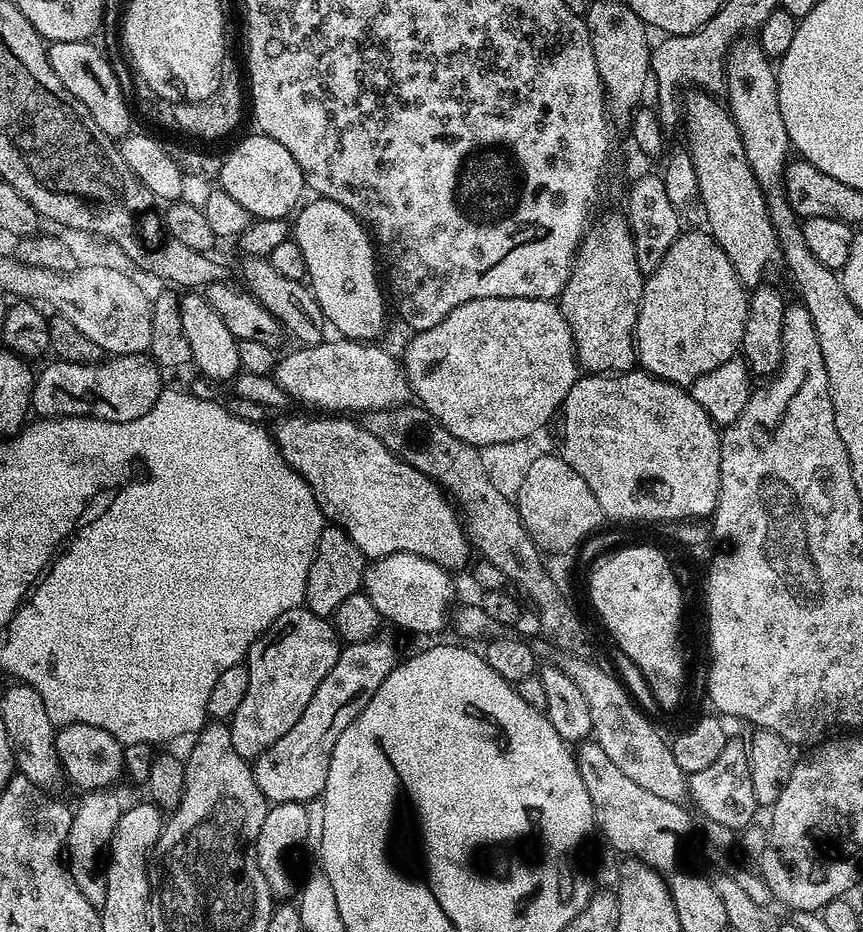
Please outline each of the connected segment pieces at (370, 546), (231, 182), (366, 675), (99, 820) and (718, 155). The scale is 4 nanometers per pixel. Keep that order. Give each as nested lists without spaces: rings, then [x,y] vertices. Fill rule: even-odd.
[[[328,414],[317,416],[320,416],[317,420],[312,416],[288,416],[278,421],[274,427],[276,446],[284,456],[284,461],[308,483],[325,517],[344,528],[350,538],[354,538],[354,546],[362,550],[365,558],[409,552],[445,570],[467,569],[470,564],[468,537],[461,517],[444,489],[426,474],[414,470],[414,466],[399,460],[386,445],[374,438],[374,434],[366,431],[357,421],[355,424],[352,421],[355,419],[333,418]]]
[[[261,132],[246,137],[230,154],[223,159],[219,187],[240,205],[245,206],[248,214],[255,219],[285,219],[306,192],[304,175],[293,155],[280,142]]]
[[[385,634],[372,636],[366,642],[344,644],[341,647],[330,674],[318,682],[318,690],[306,702],[302,718],[278,742],[269,746],[252,764],[252,777],[262,790],[265,800],[273,805],[303,804],[316,797],[323,797],[326,778],[330,770],[330,758],[338,738],[346,731],[346,726],[362,714],[366,702],[386,682],[386,674],[394,670],[402,659],[396,644]]]
[[[88,790],[83,793],[80,805],[75,805],[72,825],[66,841],[66,863],[68,872],[78,882],[78,890],[96,909],[106,902],[106,878],[102,867],[102,857],[111,845],[112,835],[120,821],[122,803],[112,790]]]
[[[692,90],[689,93],[688,101],[682,104],[682,124],[684,120],[684,128],[688,131],[686,149],[692,156],[694,173],[697,174],[698,200],[704,203],[704,216],[708,219],[707,231],[716,239],[718,246],[722,246],[726,258],[730,258],[740,283],[745,286],[759,285],[765,279],[764,271],[781,255],[780,241],[770,222],[767,199],[760,189],[758,178],[754,178],[754,170],[750,170],[746,146],[742,146],[742,134],[732,120],[732,113],[723,103],[718,104],[714,101],[717,99],[703,90]]]

